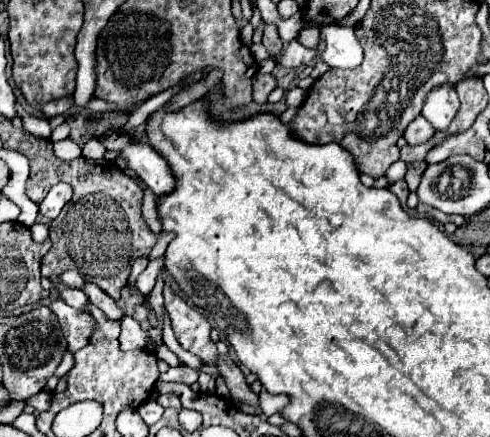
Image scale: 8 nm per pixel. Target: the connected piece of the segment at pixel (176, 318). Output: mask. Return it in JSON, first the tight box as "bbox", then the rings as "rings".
{"bbox":[163,286,219,366],"rings":[[[169,286],[163,288],[165,310],[171,320],[171,328],[177,336],[177,342],[199,356],[207,366],[215,366],[219,352],[215,342],[211,340],[211,324],[203,318],[203,314],[191,306],[187,306]]]}

